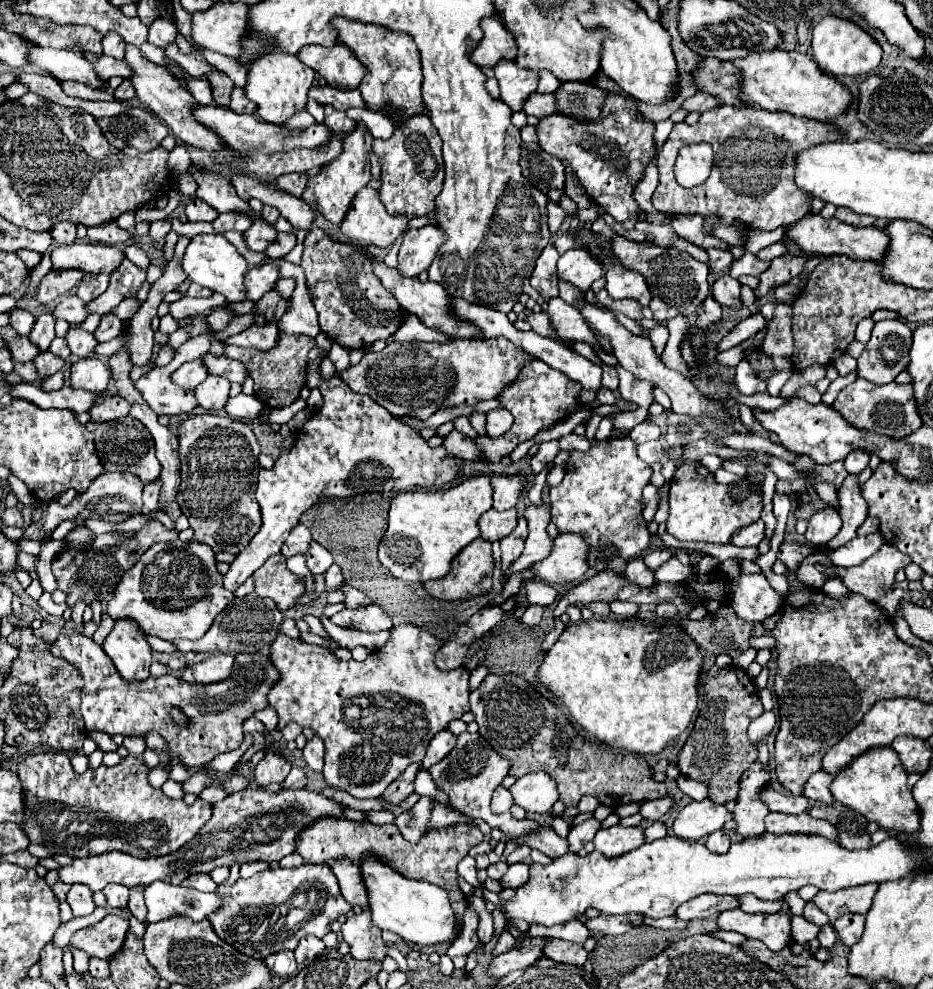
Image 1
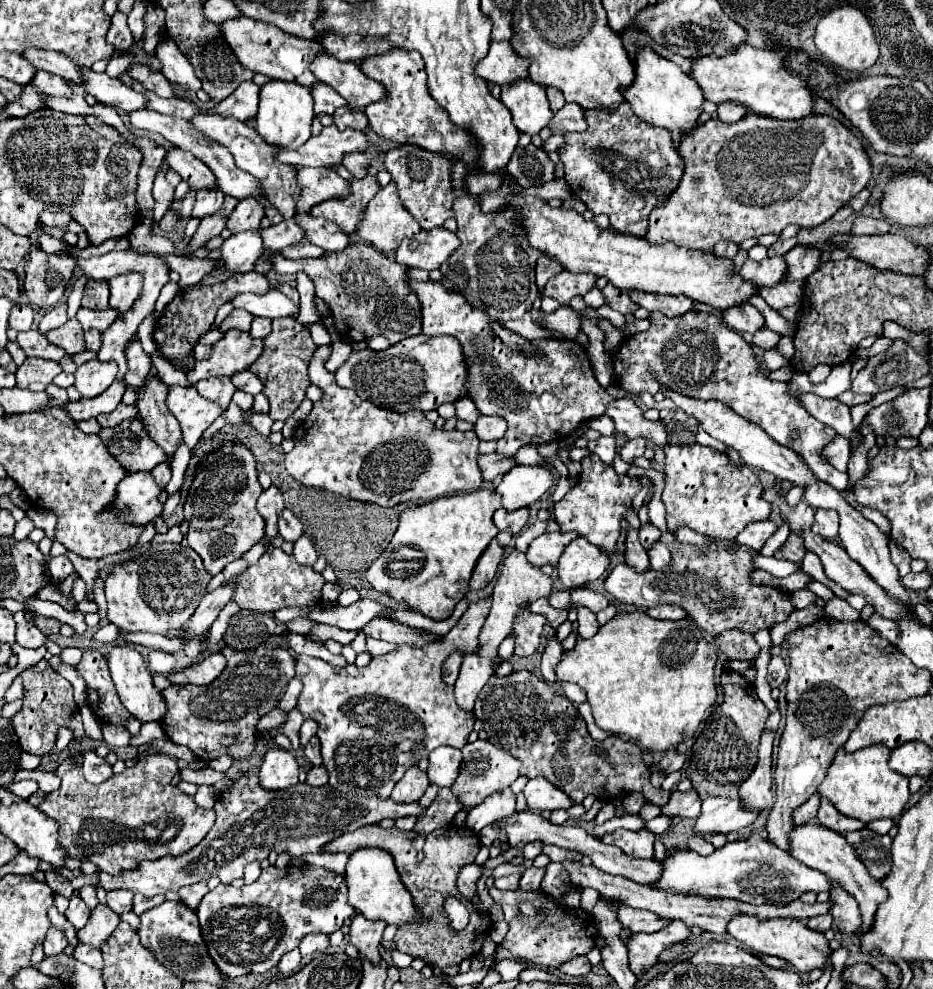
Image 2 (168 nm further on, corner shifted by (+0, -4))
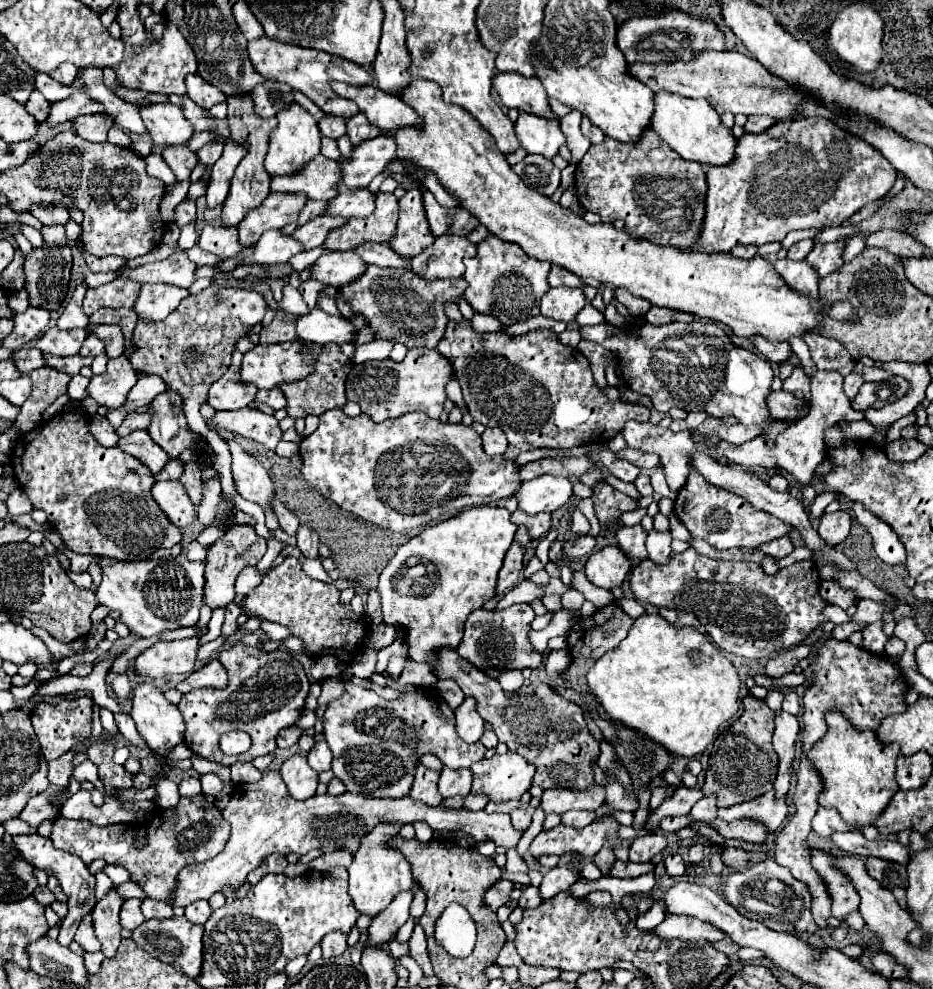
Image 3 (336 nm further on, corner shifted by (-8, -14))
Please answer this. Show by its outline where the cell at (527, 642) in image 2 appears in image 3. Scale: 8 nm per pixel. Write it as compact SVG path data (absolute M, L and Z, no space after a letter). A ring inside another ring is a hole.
M516 604L502 612L488 612L488 610L476 610L468 616L464 626L464 638L458 646L458 654L472 662L480 670L492 670L492 668L538 668L542 664L542 652L534 650L530 642L530 624L534 620L534 610L530 604Z

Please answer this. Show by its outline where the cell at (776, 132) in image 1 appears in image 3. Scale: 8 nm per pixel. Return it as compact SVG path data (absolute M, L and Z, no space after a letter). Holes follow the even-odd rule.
M792 118L792 120L784 120L784 122L776 122L772 124L768 130L760 132L760 134L742 134L738 144L736 144L736 158L732 162L728 162L728 166L706 166L706 184L708 184L708 192L706 192L706 214L704 214L704 222L702 222L702 230L696 238L696 242L692 244L690 250L694 252L730 252L734 246L738 244L752 244L752 246L762 246L762 244L770 244L770 242L782 242L784 236L792 230L822 230L822 228L830 228L830 226L842 226L852 214L856 214L862 206L880 200L894 184L896 180L896 170L892 168L892 164L876 150L872 148L868 142L864 142L862 138L850 134L848 130L840 128L838 124L826 120L826 118ZM796 124L806 124L806 132L800 132L800 126Z

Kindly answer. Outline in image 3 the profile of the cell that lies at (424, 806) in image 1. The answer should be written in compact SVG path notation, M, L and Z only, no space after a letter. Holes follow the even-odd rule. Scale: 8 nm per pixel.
M468 794L468 796L464 798L464 810L472 810L472 812L478 812L478 810L482 810L486 804L488 804L488 798L486 798L486 796Z

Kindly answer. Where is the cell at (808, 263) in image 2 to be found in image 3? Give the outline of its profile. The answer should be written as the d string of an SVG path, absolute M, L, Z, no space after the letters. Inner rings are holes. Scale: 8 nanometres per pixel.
M832 242L832 244L814 244L812 252L806 256L806 262L818 272L820 278L824 278L826 274L838 270L844 262L842 262L842 250L844 250L844 242Z

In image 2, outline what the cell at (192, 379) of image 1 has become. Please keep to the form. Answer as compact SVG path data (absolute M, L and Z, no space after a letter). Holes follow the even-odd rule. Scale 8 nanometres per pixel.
M228 330L226 336L214 344L214 354L206 362L196 362L196 368L188 372L188 380L196 384L198 380L212 376L234 376L248 370L264 350L262 340L254 340L248 332Z

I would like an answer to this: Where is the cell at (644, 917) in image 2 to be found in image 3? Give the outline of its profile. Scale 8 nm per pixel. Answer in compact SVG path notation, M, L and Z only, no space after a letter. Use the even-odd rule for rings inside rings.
M666 916L660 926L654 928L656 936L664 940L690 940L690 942L700 942L700 940L722 940L724 934L710 926L708 922L702 922L694 916Z

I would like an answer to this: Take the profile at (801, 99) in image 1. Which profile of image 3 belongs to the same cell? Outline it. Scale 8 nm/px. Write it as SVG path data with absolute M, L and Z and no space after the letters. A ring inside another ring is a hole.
M702 52L692 62L672 62L672 64L630 64L630 74L644 82L654 92L666 90L686 98L706 98L718 114L756 114L770 116L776 122L796 116L802 104L802 94L788 88L788 84L772 76L758 60L740 52Z

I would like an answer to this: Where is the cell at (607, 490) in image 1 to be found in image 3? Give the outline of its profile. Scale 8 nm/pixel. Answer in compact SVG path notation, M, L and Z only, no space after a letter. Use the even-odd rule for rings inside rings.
M600 482L594 488L594 508L596 508L596 518L602 526L600 536L606 538L608 530L616 530L616 526L620 526L620 516L624 512L636 510L638 508L638 500L614 490L610 484Z

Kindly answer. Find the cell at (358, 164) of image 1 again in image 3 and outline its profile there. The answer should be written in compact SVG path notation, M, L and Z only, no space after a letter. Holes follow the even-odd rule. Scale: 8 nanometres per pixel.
M376 194L376 210L368 218L350 218L340 230L326 238L330 250L352 250L362 242L388 242L398 220L398 200L394 194Z

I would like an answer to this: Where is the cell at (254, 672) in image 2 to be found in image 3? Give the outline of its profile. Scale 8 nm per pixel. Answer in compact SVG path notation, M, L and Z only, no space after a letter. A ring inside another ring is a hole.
M242 642L222 650L218 660L228 670L228 686L222 690L192 690L182 696L178 708L186 722L184 744L192 746L192 752L208 758L212 762L232 766L236 762L250 762L256 756L266 756L276 750L276 736L282 728L294 726L298 720L304 700L308 696L310 680L302 668L302 664L288 652L274 650L262 652L258 648L244 646ZM230 730L244 730L250 734L254 744L254 754L240 756L224 756L220 750L220 736Z

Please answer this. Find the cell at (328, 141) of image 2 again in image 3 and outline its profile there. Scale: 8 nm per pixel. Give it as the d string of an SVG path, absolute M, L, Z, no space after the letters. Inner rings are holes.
M380 134L372 140L352 146L350 160L338 160L342 168L342 182L350 188L366 188L382 168L396 158L396 144L390 134Z

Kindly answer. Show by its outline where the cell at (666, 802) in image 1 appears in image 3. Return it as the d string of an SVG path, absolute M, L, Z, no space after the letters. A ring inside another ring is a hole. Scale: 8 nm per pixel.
M704 796L700 798L700 802L696 802L696 806L692 806L690 816L698 822L712 822L716 818L716 800L712 796Z

